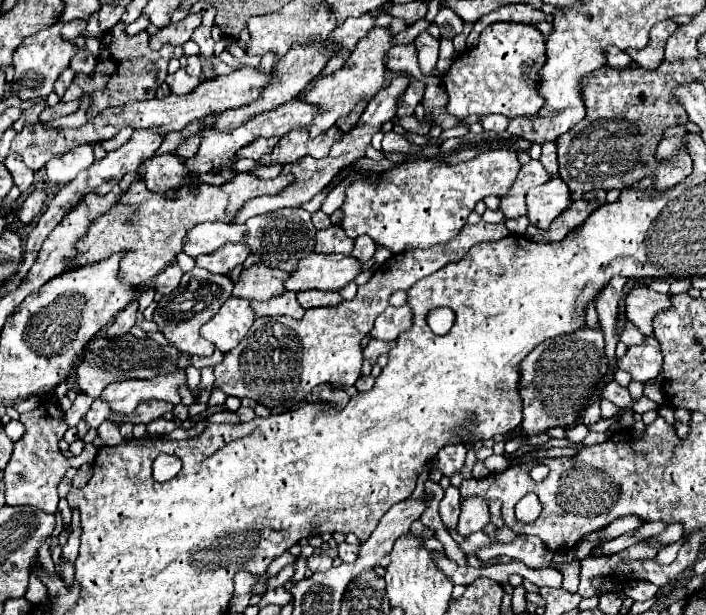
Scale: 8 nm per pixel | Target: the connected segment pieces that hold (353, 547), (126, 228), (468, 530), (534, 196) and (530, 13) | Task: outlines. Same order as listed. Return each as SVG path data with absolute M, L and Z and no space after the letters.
M338 544L338 556L342 558L342 562L354 562L358 556L358 548L360 544Z
M248 172L238 174L230 182L222 186L208 186L198 184L196 190L180 190L176 200L162 200L162 196L154 196L144 182L132 182L126 196L120 198L120 202L110 208L106 214L96 218L86 236L76 242L76 262L66 266L64 270L80 268L86 264L96 264L100 260L110 258L114 252L124 252L120 260L120 272L118 278L126 282L128 286L144 286L150 278L154 278L158 272L164 270L164 266L172 264L176 254L182 252L182 240L188 232L188 228L202 224L206 220L210 222L232 222L236 212L252 198L280 192L290 184L290 176L280 174L272 180L260 180Z
M472 496L462 502L462 512L458 520L458 532L462 536L470 536L472 532L482 530L482 526L486 526L488 522L490 522L490 514L484 498Z
M554 176L552 180L548 180L548 184L542 184L526 192L526 204L526 216L530 224L540 230L548 230L552 220L570 206L570 192L566 184L562 184L562 180Z
M508 4L504 8L498 8L486 16L482 16L474 28L467 37L466 44L468 48L476 46L478 43L480 32L494 24L494 22L522 22L522 24L538 24L538 22L544 22L546 20L546 14L530 4Z

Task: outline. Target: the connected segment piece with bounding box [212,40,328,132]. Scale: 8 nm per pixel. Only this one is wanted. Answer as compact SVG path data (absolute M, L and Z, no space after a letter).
M316 40L314 44L310 44L310 48L290 48L290 52L286 54L286 56L282 56L276 64L274 64L274 68L272 68L272 72L270 72L270 82L266 84L266 88L264 88L264 92L260 94L260 98L256 98L254 102L250 102L250 104L246 104L246 106L240 106L240 108L234 108L234 110L226 110L226 112L220 112L220 114L214 114L214 122L212 122L212 126L214 128L218 128L218 130L232 130L232 128L238 128L238 126L242 126L244 122L248 122L250 118L254 118L254 116L258 116L258 114L264 114L264 112L268 112L268 110L274 110L276 106L280 106L280 104L284 104L284 102L288 102L288 100L292 100L292 98L296 98L298 94L300 94L300 90L304 90L304 86L310 82L310 80L314 80L320 72L322 72L322 68L326 66L326 62L328 62L328 56L322 56L322 40Z

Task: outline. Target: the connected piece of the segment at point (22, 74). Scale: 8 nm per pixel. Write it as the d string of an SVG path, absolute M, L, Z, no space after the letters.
M54 24L52 28L46 28L42 32L38 32L36 36L26 38L14 52L14 80L10 86L10 90L22 98L46 98L48 94L54 92L54 82L58 80L60 72L68 68L72 56L78 52L78 46L70 40L64 40L60 36L60 28L62 24Z

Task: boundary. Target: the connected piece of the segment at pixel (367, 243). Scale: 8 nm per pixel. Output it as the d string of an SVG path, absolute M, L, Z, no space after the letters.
M360 236L360 238L356 238L352 256L354 256L360 264L368 264L368 262L372 260L374 252L376 252L376 244L374 244L374 240L370 240L370 236Z

